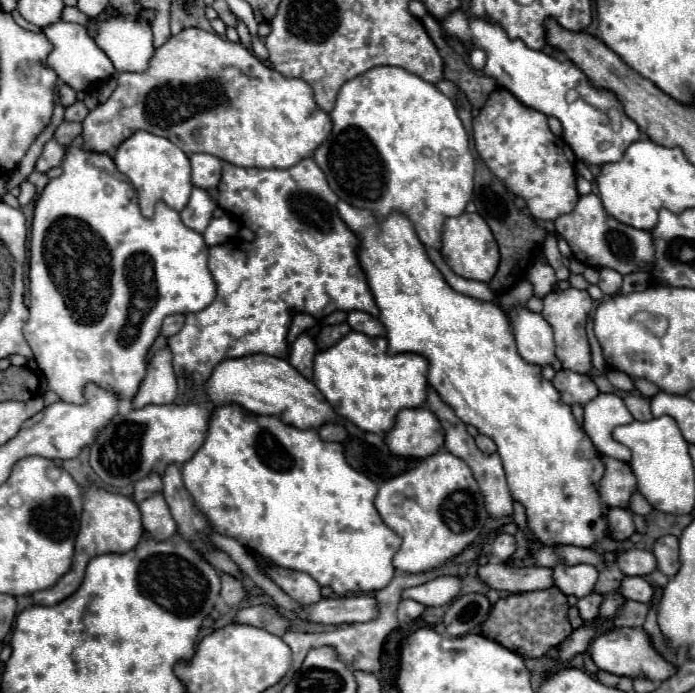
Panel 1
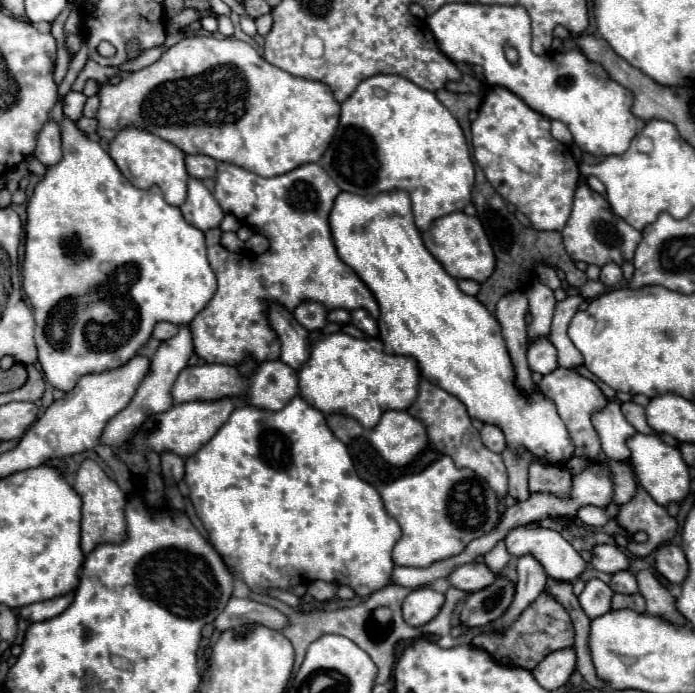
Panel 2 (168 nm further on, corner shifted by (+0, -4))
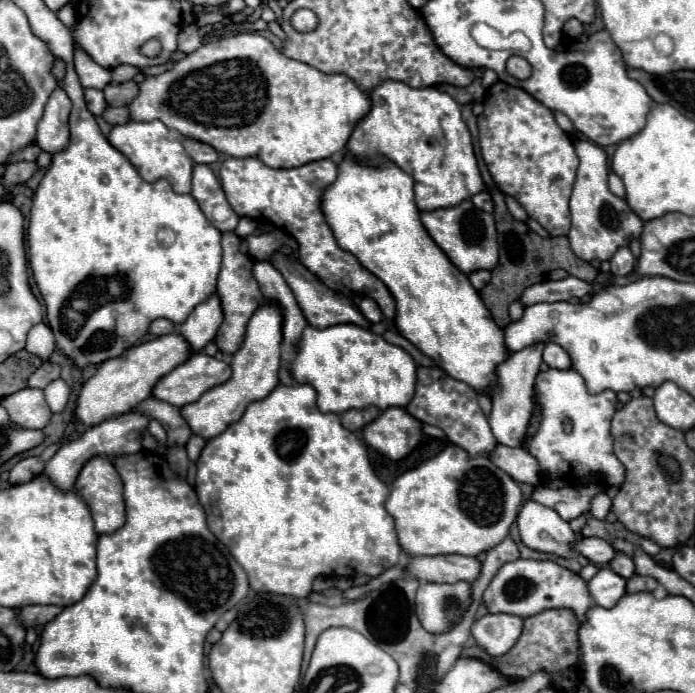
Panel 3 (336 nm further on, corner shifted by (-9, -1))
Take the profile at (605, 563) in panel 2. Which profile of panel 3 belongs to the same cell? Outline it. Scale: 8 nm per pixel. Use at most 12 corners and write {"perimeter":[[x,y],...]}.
{"perimeter":[[581,538],[573,548],[593,564],[609,564],[617,554],[601,538]]}

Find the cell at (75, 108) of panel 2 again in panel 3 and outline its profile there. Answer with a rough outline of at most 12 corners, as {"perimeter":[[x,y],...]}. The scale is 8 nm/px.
{"perimeter":[[85,90],[85,102],[93,116],[107,108],[101,90]]}

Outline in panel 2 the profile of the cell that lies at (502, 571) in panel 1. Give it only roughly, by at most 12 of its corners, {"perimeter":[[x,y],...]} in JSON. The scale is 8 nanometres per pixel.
{"perimeter":[[484,563],[458,565],[446,579],[474,593],[496,579]]}

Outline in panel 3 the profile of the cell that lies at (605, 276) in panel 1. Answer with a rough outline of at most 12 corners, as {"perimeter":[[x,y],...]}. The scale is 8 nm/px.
{"perimeter":[[629,248],[611,258],[611,274],[627,276],[635,268]]}

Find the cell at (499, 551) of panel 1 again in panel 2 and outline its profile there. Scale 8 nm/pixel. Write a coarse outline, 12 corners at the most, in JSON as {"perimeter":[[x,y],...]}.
{"perimeter":[[532,525],[506,535],[508,553],[532,555],[552,579],[572,583],[586,561],[562,533]]}

